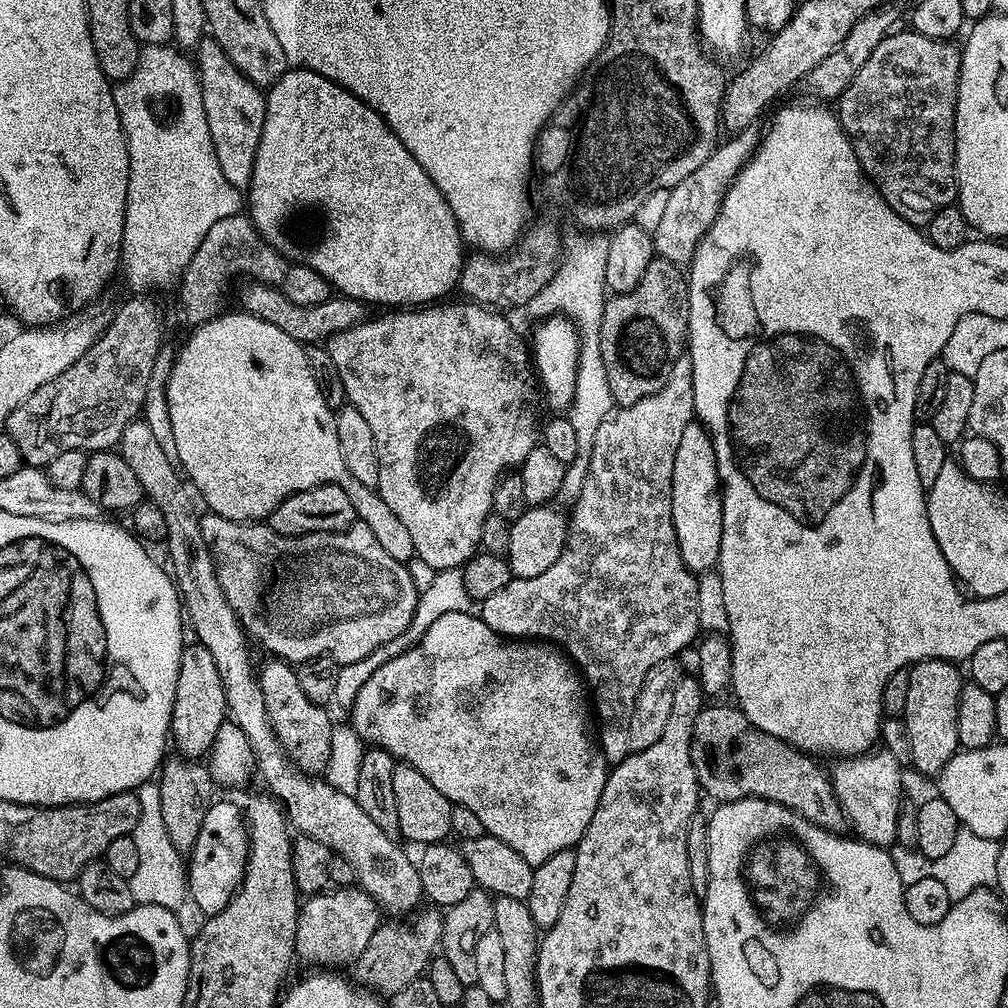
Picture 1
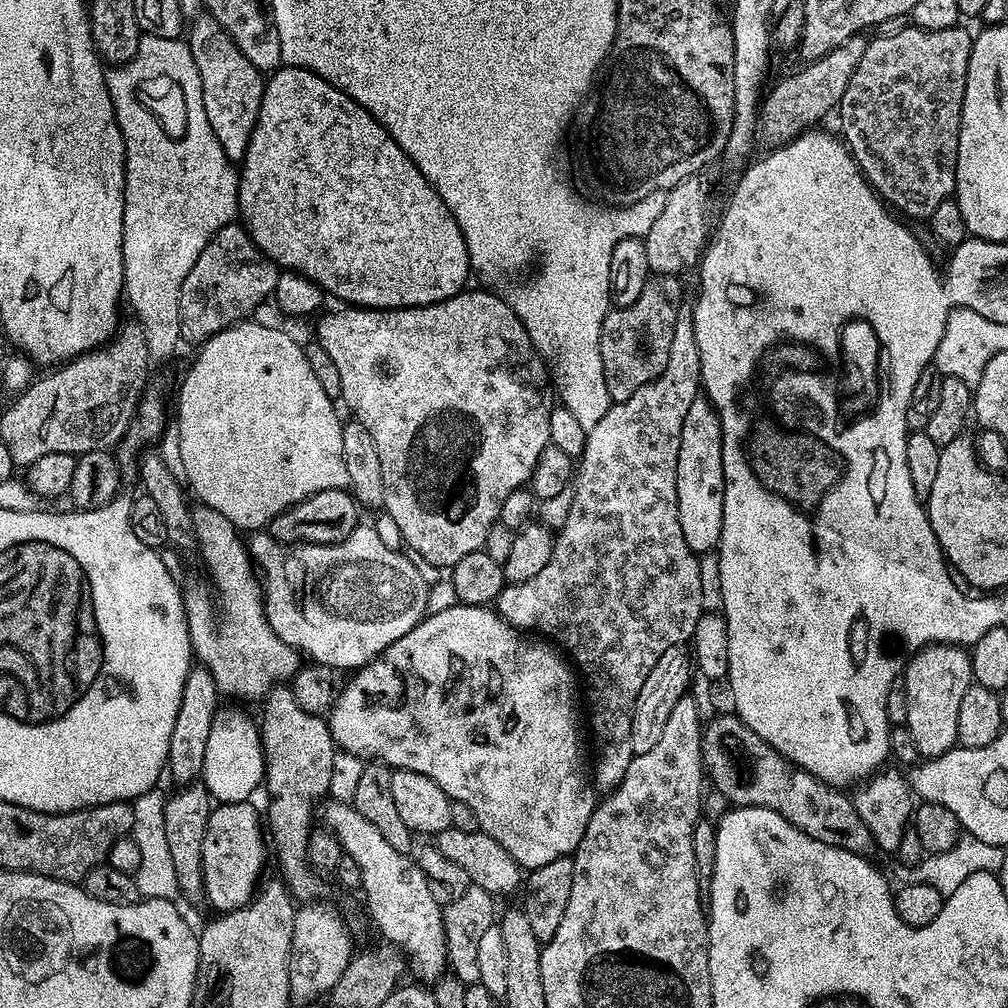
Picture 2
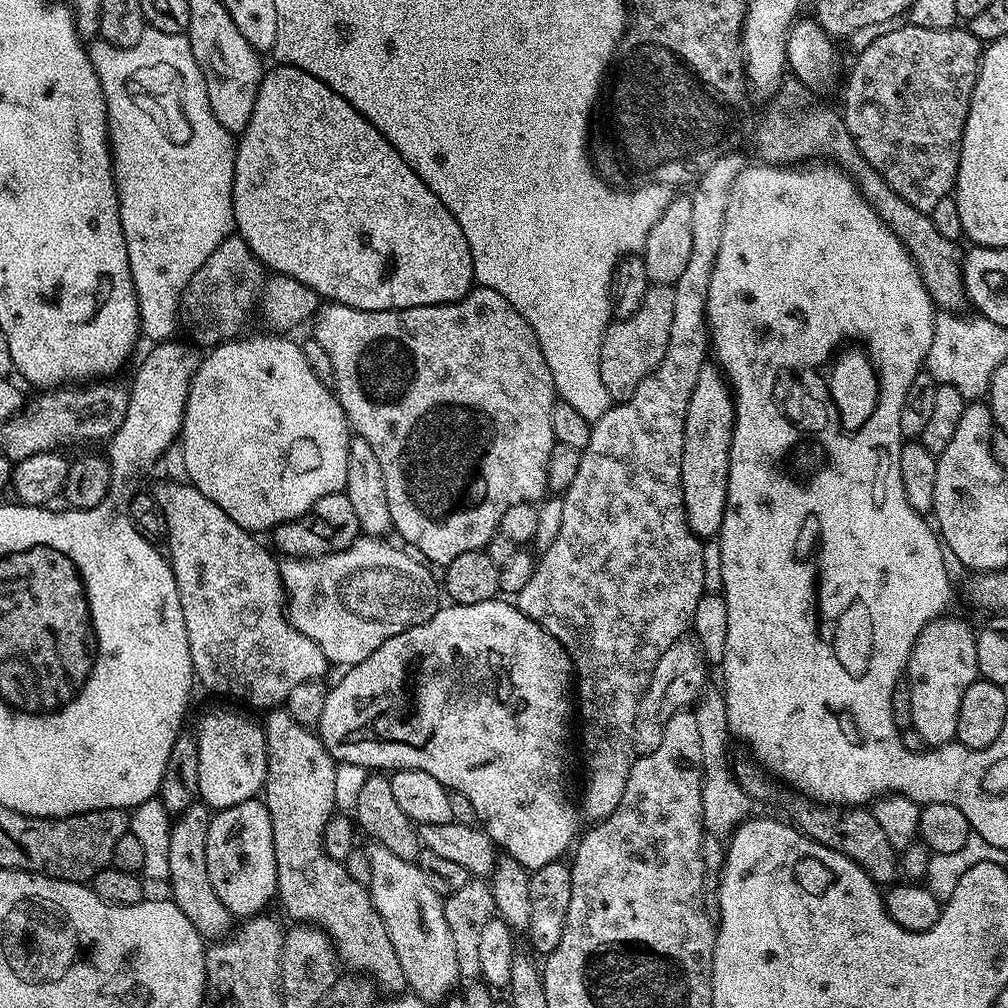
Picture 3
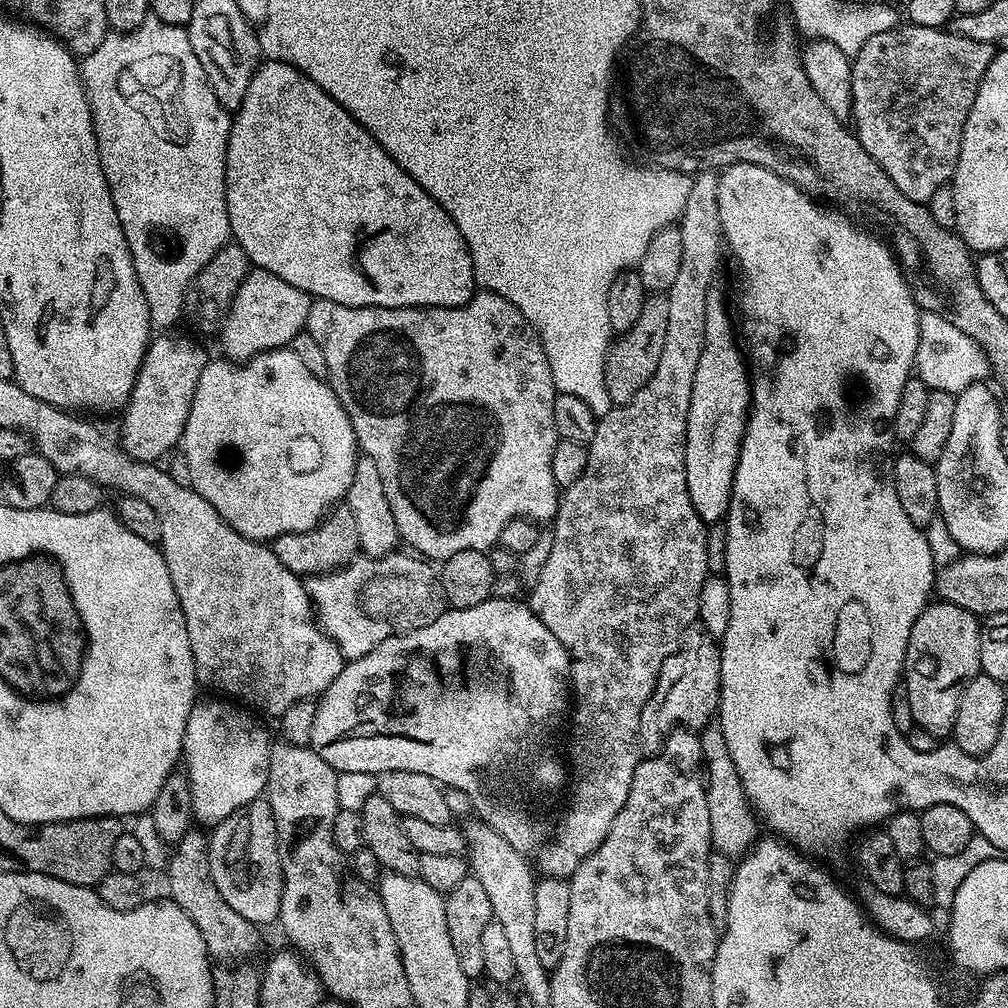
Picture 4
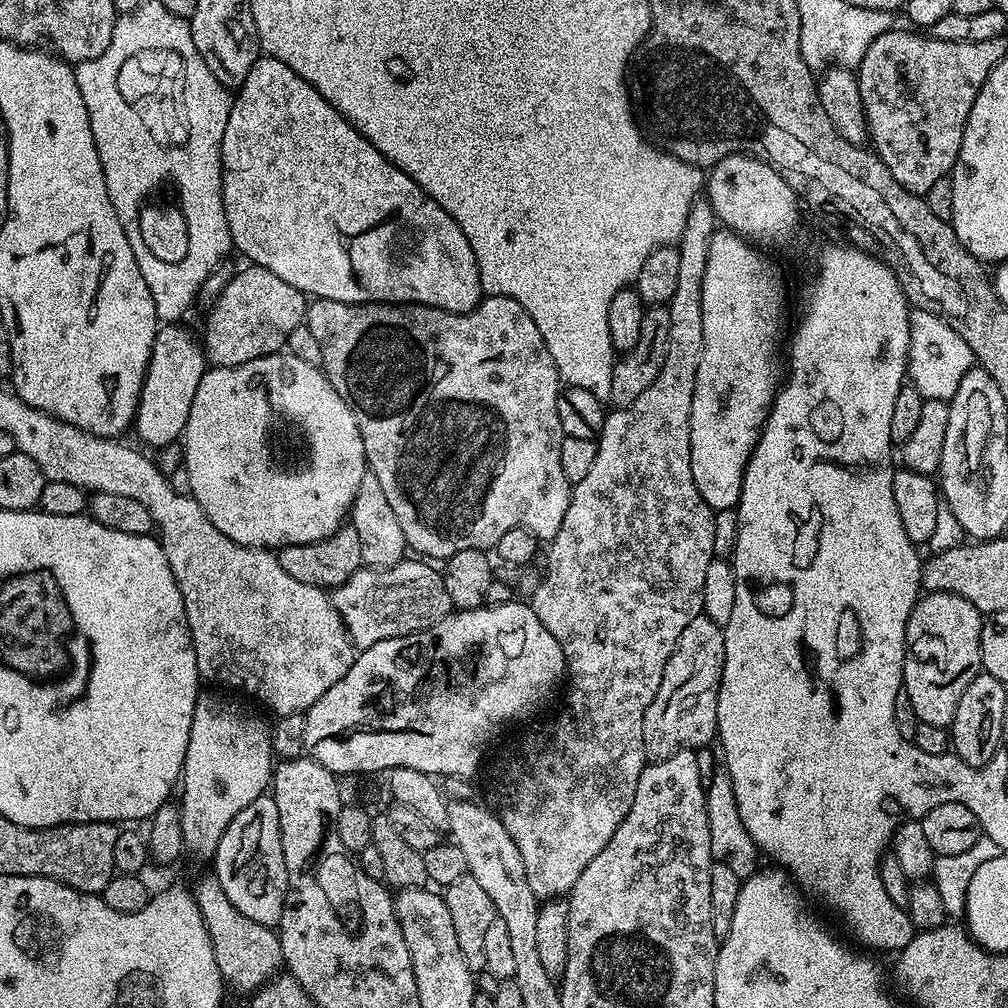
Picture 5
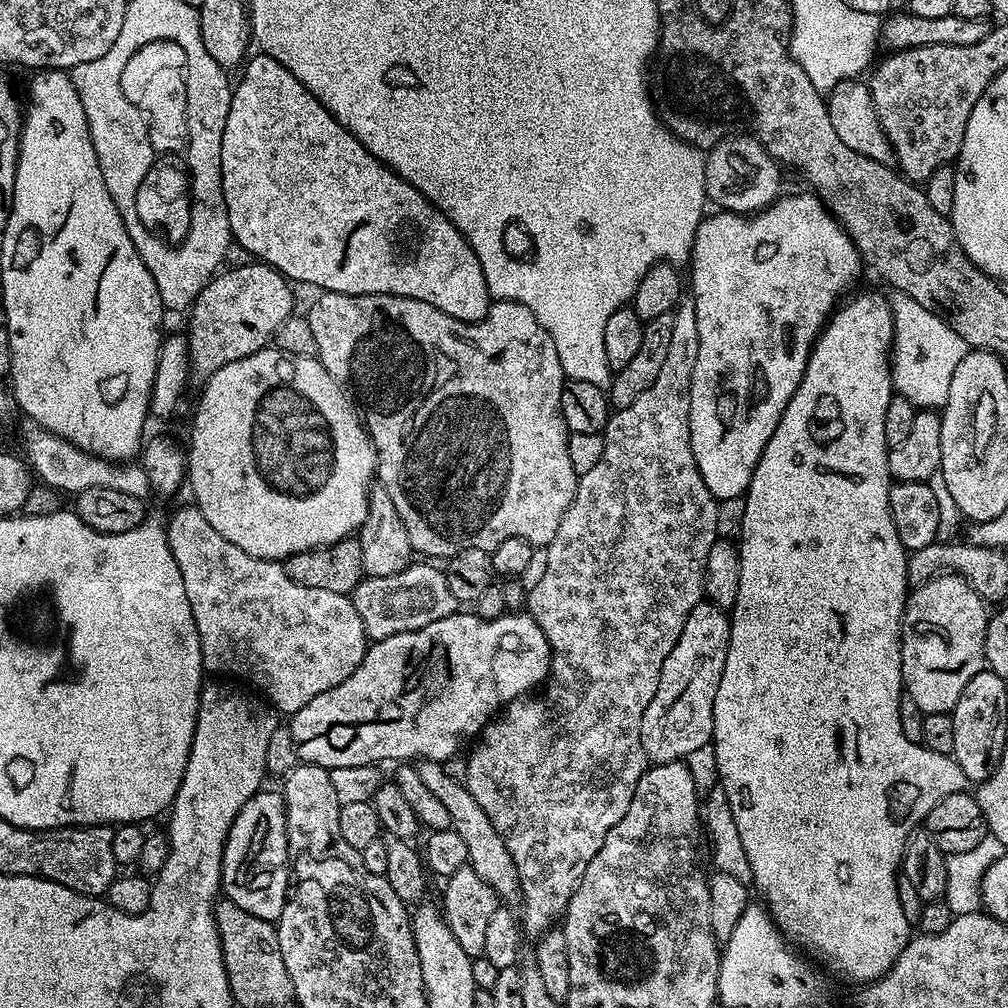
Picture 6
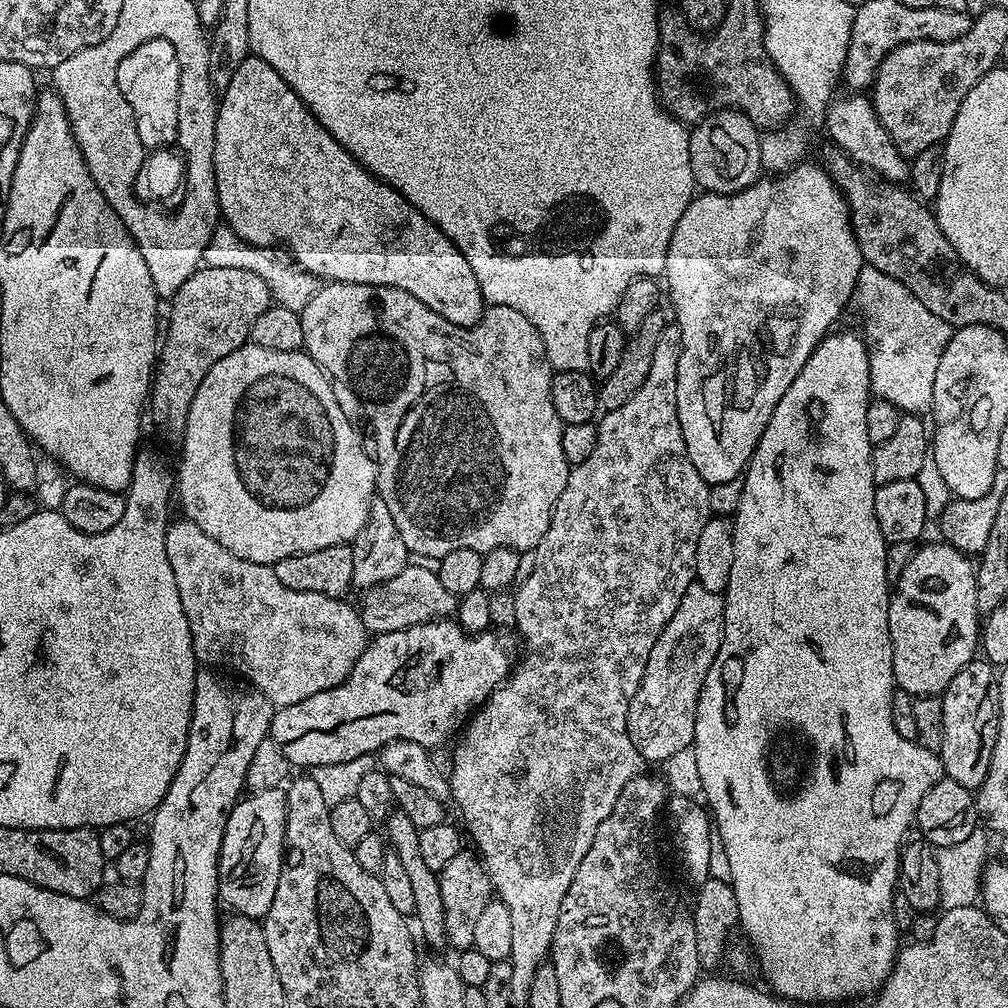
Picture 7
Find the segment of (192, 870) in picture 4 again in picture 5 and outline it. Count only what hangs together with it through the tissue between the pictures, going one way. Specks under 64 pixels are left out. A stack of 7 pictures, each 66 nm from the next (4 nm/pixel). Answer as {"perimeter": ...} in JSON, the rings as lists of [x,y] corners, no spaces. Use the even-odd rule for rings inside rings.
{"perimeter":[[[215,874],[202,877],[194,887],[194,895],[214,946],[214,962],[218,962],[220,977],[231,991],[233,988],[236,992],[255,993],[285,967],[279,935],[269,925],[246,918],[246,914],[226,898],[226,890],[222,890],[222,882],[218,882]]]}

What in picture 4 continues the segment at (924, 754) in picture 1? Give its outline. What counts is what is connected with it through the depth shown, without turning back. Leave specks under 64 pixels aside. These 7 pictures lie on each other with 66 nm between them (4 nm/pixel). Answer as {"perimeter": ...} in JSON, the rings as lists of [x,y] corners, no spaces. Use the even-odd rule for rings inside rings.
{"perimeter":[[[932,602],[916,619],[904,655],[902,683],[910,694],[910,714],[913,725],[944,738],[954,726],[962,690],[975,676],[981,675],[978,658],[980,620],[978,616],[956,605]]]}

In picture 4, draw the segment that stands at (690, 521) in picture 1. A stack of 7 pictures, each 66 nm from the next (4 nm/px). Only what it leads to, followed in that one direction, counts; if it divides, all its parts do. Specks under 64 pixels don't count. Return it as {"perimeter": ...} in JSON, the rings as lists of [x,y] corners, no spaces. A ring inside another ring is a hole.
{"perimeter":[[[716,290],[709,291],[702,358],[698,360],[698,370],[694,370],[694,386],[686,418],[684,447],[686,490],[690,490],[690,502],[694,502],[694,510],[698,510],[705,525],[719,524],[728,515],[734,470],[744,431],[748,425],[748,409],[751,406],[750,368],[746,363],[745,353],[738,343],[734,320],[732,324],[723,298],[716,293]]]}

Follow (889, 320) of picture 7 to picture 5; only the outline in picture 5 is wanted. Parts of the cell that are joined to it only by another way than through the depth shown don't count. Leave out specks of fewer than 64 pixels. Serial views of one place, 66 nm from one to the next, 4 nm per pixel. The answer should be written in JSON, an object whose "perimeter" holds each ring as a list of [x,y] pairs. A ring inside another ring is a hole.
{"perimeter":[[[921,308],[915,309],[910,319],[910,344],[906,376],[911,387],[917,388],[925,400],[947,400],[954,398],[958,382],[974,366],[970,346],[950,330],[950,326],[940,316],[930,314]]]}

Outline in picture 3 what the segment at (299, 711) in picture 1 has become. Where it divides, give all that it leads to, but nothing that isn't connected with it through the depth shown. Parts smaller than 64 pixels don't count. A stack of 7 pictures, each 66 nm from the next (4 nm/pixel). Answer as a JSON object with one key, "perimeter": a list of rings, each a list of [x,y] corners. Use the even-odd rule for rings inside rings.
{"perimeter":[[[283,707],[271,709],[267,716],[268,721],[263,721],[262,724],[268,751],[262,799],[270,810],[270,822],[274,830],[278,904],[293,916],[293,921],[322,929],[332,939],[339,963],[343,967],[344,964],[348,967],[345,969],[371,978],[381,989],[385,988],[385,993],[403,993],[406,985],[402,965],[398,963],[398,954],[394,954],[390,934],[386,934],[386,924],[382,922],[371,894],[365,885],[354,882],[343,863],[330,858],[322,846],[322,832],[326,830],[326,822],[330,822],[330,818],[337,811],[334,802],[334,774],[337,761],[332,759],[319,735],[313,729],[299,724]]]}

